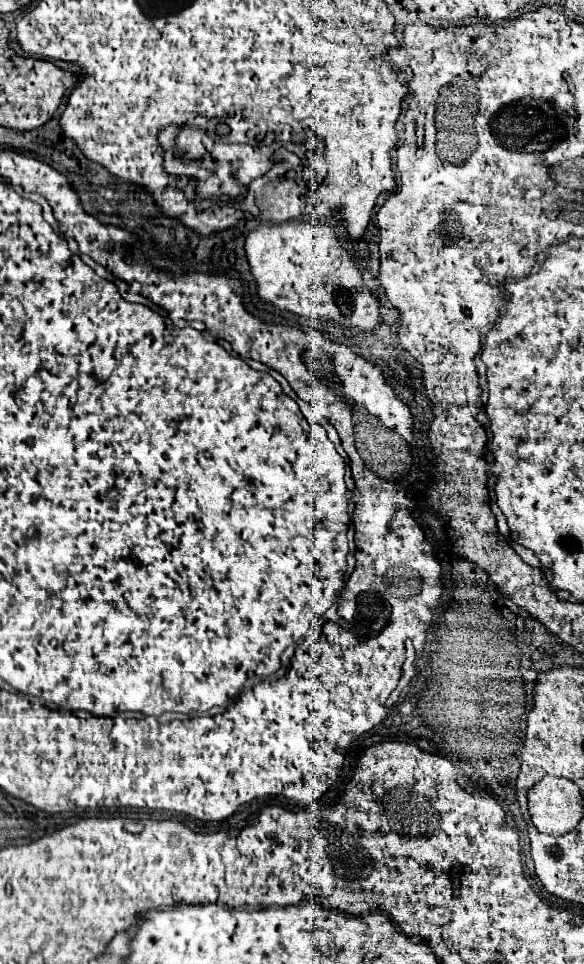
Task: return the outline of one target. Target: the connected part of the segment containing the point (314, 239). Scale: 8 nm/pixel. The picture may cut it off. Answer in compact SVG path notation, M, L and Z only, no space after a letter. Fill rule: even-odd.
M290 221L286 225L260 225L246 235L246 257L252 267L252 275L258 283L258 295L286 309L294 315L310 319L332 319L342 325L352 325L362 331L374 329L378 323L378 299L366 287L362 273L354 263L354 255L342 247L342 239L334 233L334 225L328 221Z

